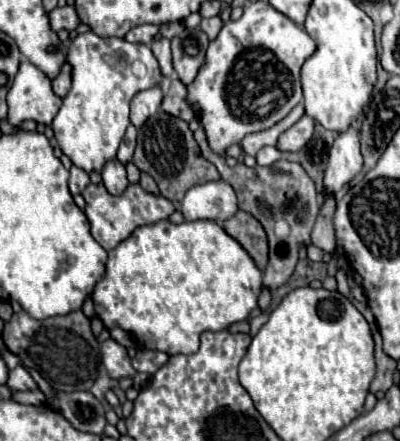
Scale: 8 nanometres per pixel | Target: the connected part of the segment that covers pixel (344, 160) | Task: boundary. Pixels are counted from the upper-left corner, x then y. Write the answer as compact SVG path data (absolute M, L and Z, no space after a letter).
M349 127L339 133L329 151L329 165L325 169L325 191L337 193L363 169L363 157L359 151L359 131Z

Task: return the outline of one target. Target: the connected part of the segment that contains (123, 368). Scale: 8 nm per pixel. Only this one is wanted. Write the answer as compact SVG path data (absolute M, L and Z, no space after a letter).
M107 339L101 345L101 357L103 357L103 365L107 367L109 375L113 379L121 379L121 377L133 377L135 369L131 365L131 357L127 355L125 347L119 345L115 339Z

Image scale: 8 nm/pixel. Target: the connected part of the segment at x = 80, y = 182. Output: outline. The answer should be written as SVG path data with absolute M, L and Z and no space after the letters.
M71 167L71 177L69 177L69 191L71 191L71 195L79 195L79 193L83 193L83 189L89 185L89 175L83 171L83 169L79 169L79 167Z

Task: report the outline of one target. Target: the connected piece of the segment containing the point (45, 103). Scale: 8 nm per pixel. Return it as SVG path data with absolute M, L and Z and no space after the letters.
M23 57L19 73L15 75L11 91L7 93L9 123L19 125L21 121L31 119L39 125L51 125L61 103L63 99L55 95L51 79L47 79L43 71Z

